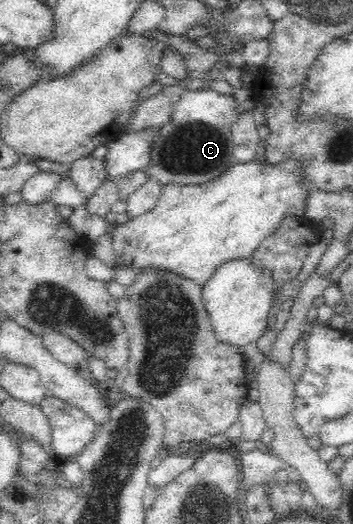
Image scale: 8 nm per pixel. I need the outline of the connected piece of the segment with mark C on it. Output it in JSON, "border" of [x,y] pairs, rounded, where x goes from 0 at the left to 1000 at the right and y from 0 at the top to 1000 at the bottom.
{"border":[[[586,162],[552,164],[507,179],[484,225],[465,235],[428,275],[428,309],[408,321],[416,342],[467,355],[575,353],[666,317],[657,242],[674,229],[671,191],[660,181],[609,176]]]}

